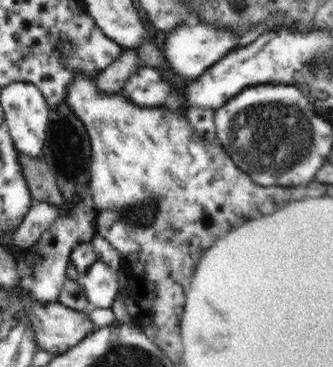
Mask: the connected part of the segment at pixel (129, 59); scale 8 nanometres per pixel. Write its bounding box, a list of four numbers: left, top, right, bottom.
[96,49,141,93]

